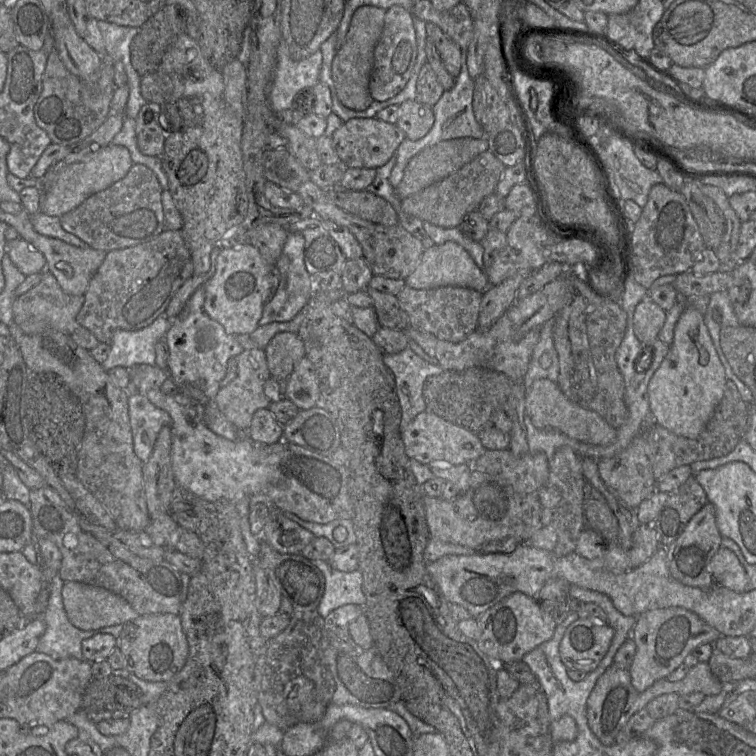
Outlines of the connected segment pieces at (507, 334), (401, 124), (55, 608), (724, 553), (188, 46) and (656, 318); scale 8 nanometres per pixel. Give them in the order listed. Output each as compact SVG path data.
M507 313L503 314L487 331L478 328L463 341L452 343L441 340L431 333L409 326L404 330L411 341L434 358L444 371L463 371L478 367L505 374L513 382L521 382L527 373L533 350L539 341L539 329L530 330L519 340L514 339L514 325Z
M407 100L399 105L396 126L412 141L423 138L434 123L432 106Z
M55 574L49 586L47 606L42 614L46 625L39 640L37 652L53 658L84 659L82 641L96 634L107 633L116 639L120 636L123 625L113 625L97 630L81 630L76 628L68 619L62 601L62 589L65 581Z
M720 547L709 563L709 571L716 584L735 592L745 592L748 576L737 555Z
M182 33L168 48L157 69L141 77L140 91L147 102L165 106L182 98L201 95L222 98L224 82L220 70L214 68L204 56L199 42Z
M645 297L634 311L634 332L644 348L658 338L666 320L666 311Z

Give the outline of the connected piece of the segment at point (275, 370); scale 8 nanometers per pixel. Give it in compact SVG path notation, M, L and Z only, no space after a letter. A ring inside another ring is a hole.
M294 332L276 334L264 348L270 376L282 380L290 376L305 356L302 339Z

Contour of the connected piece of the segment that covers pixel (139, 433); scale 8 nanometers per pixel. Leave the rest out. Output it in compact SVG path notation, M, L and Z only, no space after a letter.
M141 392L129 393L128 405L134 452L145 463L152 455L161 428L171 426L172 419Z

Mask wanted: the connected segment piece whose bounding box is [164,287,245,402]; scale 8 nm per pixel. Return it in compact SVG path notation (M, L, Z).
M200 287L190 298L182 314L172 320L164 339L169 348L169 376L180 386L197 385L203 390L209 402L213 402L221 388L230 358L238 356L245 349L238 342L237 335L227 333L219 322L206 313L204 303L205 290L204 287Z

